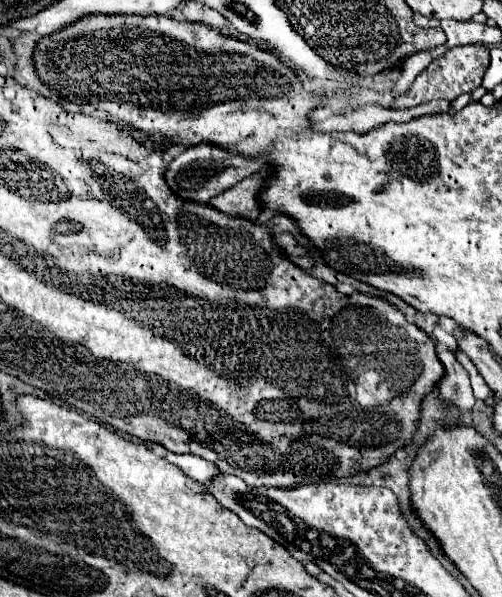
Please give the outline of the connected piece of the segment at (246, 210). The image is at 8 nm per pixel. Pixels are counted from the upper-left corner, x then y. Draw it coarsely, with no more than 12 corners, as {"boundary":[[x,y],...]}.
{"boundary":[[269,168],[207,202],[227,214],[257,220],[259,188]]}

